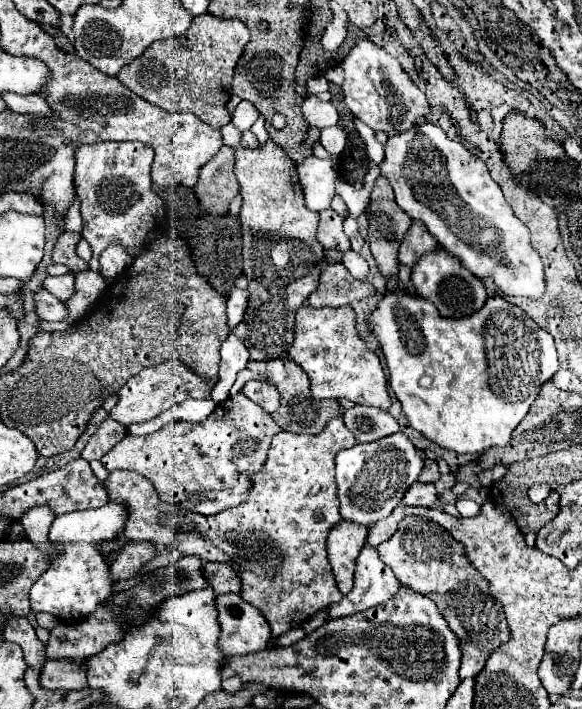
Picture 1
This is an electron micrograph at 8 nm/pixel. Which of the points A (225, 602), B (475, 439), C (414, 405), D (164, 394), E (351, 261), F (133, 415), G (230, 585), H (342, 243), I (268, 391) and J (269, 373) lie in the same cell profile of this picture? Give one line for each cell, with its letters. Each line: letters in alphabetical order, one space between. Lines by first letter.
A
B C
D F
E
G
H
I
J

